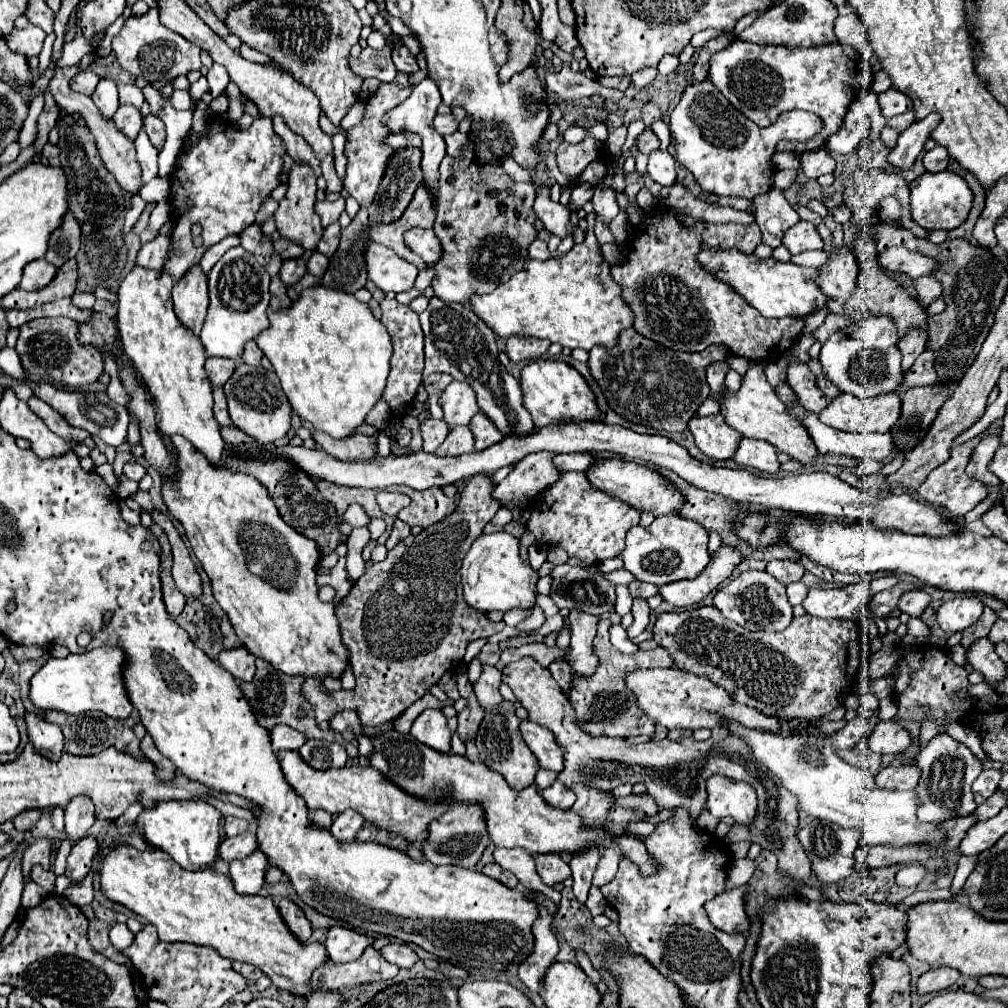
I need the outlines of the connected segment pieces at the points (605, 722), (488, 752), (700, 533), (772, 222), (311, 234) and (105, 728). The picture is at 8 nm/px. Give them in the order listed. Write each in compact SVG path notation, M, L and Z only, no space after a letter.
M610 620L598 622L598 634L594 638L594 654L598 656L598 668L590 680L578 680L572 676L570 688L570 704L574 706L578 728L582 728L590 736L610 736L610 738L632 738L640 734L654 734L654 720L650 720L642 708L636 704L636 696L626 688L626 674L640 668L672 668L674 660L666 652L666 648L658 646L654 650L638 650L636 654L622 654L610 642Z
M504 700L498 708L494 708L494 712L486 712L482 718L482 724L478 728L478 736L476 736L474 744L480 750L480 758L488 768L500 772L512 788L522 790L534 782L534 776L540 770L540 766L538 766L536 758L532 756L530 748L526 746L526 742L522 740L522 734L518 730L520 718L516 716L514 710L516 710L514 704Z
M678 514L658 516L650 526L634 526L626 534L626 548L622 552L624 568L634 574L636 580L652 582L656 586L696 578L710 562L708 532L694 520L686 520Z
M772 188L770 192L756 196L752 206L756 208L756 222L762 230L762 242L770 248L780 246L784 232L798 222L796 210L788 204L780 188Z
M292 164L290 172L288 172L286 196L280 200L280 206L274 212L274 220L276 220L280 236L300 242L306 250L314 250L318 240L322 238L320 216L316 214L314 204L316 204L316 174L314 174L314 170L308 164Z
M134 710L126 720L114 720L102 712L86 712L86 714L66 714L66 712L46 712L44 718L48 722L54 722L60 726L60 730L64 732L64 752L74 754L74 756L90 756L90 754L100 754L102 750L114 746L120 752L126 752L138 760L146 760L146 756L140 752L140 740L134 736L132 728L134 724L140 720L138 712Z

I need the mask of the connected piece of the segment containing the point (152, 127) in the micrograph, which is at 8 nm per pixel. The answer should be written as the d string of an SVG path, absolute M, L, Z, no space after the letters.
M150 114L150 116L146 118L146 132L148 132L148 138L150 138L152 146L154 146L156 150L162 150L164 140L166 140L166 128L164 128L164 122Z

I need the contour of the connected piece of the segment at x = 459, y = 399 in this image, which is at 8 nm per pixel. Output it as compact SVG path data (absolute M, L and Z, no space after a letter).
M456 380L442 392L438 404L444 412L444 422L450 428L468 426L472 416L480 412L474 390L466 382L456 382Z

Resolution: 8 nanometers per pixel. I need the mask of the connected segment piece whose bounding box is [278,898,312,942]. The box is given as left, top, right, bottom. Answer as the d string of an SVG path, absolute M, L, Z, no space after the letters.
M282 898L278 902L278 910L282 910L282 920L286 920L286 926L290 928L292 936L298 936L298 940L306 942L312 934L312 928L310 928L310 922L306 920L306 916L302 914L302 910L288 898Z

